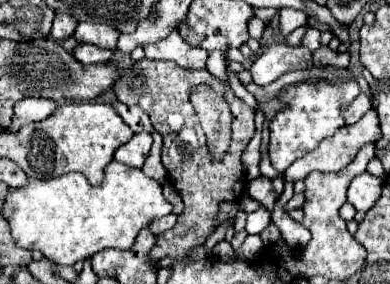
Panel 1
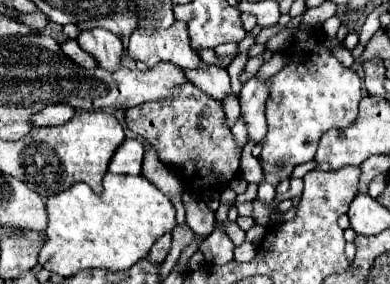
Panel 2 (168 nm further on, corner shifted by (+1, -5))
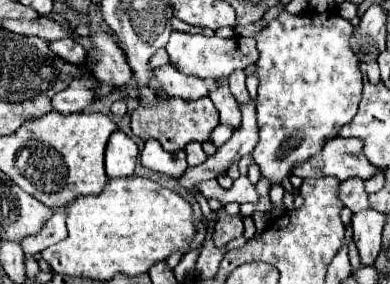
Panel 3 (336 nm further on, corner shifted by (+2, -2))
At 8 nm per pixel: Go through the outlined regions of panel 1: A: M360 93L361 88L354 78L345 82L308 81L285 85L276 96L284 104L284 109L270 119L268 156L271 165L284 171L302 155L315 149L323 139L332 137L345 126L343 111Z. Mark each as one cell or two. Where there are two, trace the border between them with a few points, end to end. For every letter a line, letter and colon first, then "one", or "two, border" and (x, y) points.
A: one

